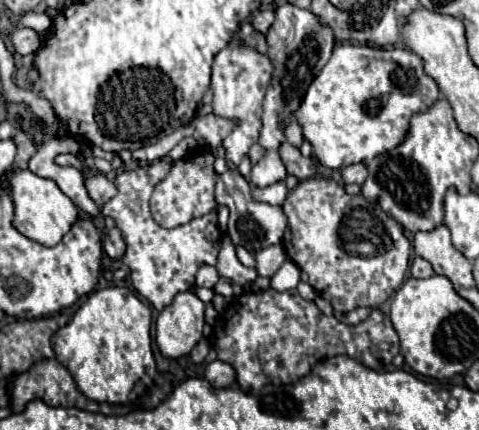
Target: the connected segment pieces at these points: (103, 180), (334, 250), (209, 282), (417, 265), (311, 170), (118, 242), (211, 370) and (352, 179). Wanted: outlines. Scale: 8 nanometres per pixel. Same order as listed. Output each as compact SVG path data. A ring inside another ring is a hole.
M95 173L95 175L89 175L85 179L87 183L87 191L89 191L89 197L97 203L97 205L103 205L107 203L111 197L117 195L117 187L113 181L109 181L103 173Z
M311 177L301 181L289 191L283 211L289 219L287 233L283 237L283 247L295 265L309 275L309 285L327 299L335 311L353 311L355 307L379 307L385 303L405 279L411 257L411 243L403 235L401 225L397 225L389 215L385 215L375 203L363 199L363 195L349 197L341 183L333 179Z
M201 265L199 273L197 273L197 287L207 287L213 289L213 285L219 281L219 273L215 267L209 265Z
M415 257L413 259L413 265L411 265L411 275L417 277L417 279L427 279L427 277L433 277L433 267L429 261L421 259L421 257Z
M281 143L279 155L287 169L287 175L295 175L297 179L307 179L307 177L315 175L315 161L309 157L303 157L299 153L299 149L291 147L289 143Z
M115 229L115 237L107 237L107 241L103 243L103 249L113 259L119 259L123 255L125 245L123 245L123 237L121 237L121 233L117 229Z
M211 361L207 367L205 367L205 379L213 385L213 387L231 387L235 385L235 371L229 363L225 361Z
M361 163L349 165L349 167L343 167L343 169L341 169L341 179L343 179L347 185L351 185L351 183L361 185L361 183L365 181L365 175L367 175L367 169L365 169L365 165L361 165Z

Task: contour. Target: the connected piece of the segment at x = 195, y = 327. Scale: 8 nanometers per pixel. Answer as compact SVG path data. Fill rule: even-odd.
M185 291L165 307L155 323L155 341L163 357L179 359L193 351L203 337L205 305L193 293Z

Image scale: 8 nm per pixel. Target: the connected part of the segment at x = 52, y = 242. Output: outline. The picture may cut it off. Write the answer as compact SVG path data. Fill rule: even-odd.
M9 167L1 175L1 183L9 189L9 195L11 195L13 205L15 205L15 213L13 213L15 229L21 235L25 235L27 239L31 239L31 241L37 241L37 243L41 243L45 247L55 247L79 217L79 209L57 187L55 181L43 179L43 177L35 175L35 173L31 173L29 169Z

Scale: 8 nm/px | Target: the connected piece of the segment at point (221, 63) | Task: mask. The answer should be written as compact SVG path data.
M229 43L221 49L211 67L211 89L213 89L213 113L235 123L261 123L263 99L271 83L273 65L267 55L261 55L247 45Z

